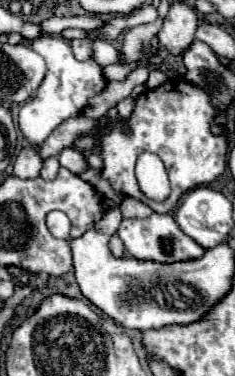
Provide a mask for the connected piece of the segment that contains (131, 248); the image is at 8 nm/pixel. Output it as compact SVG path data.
M151 214L149 218L143 218L143 220L123 218L121 226L117 230L117 236L123 240L129 256L133 256L137 260L173 264L173 262L181 262L181 260L197 260L205 254L205 250L193 238L183 234L183 230L177 226L177 222L173 220L171 214Z

